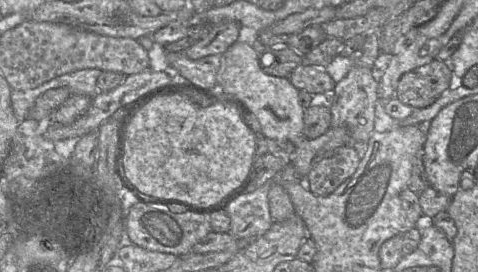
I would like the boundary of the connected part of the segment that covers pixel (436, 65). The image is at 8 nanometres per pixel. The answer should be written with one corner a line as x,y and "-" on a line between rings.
435,58
404,73
398,81
394,96
413,108
425,108
450,87
451,78
450,63

